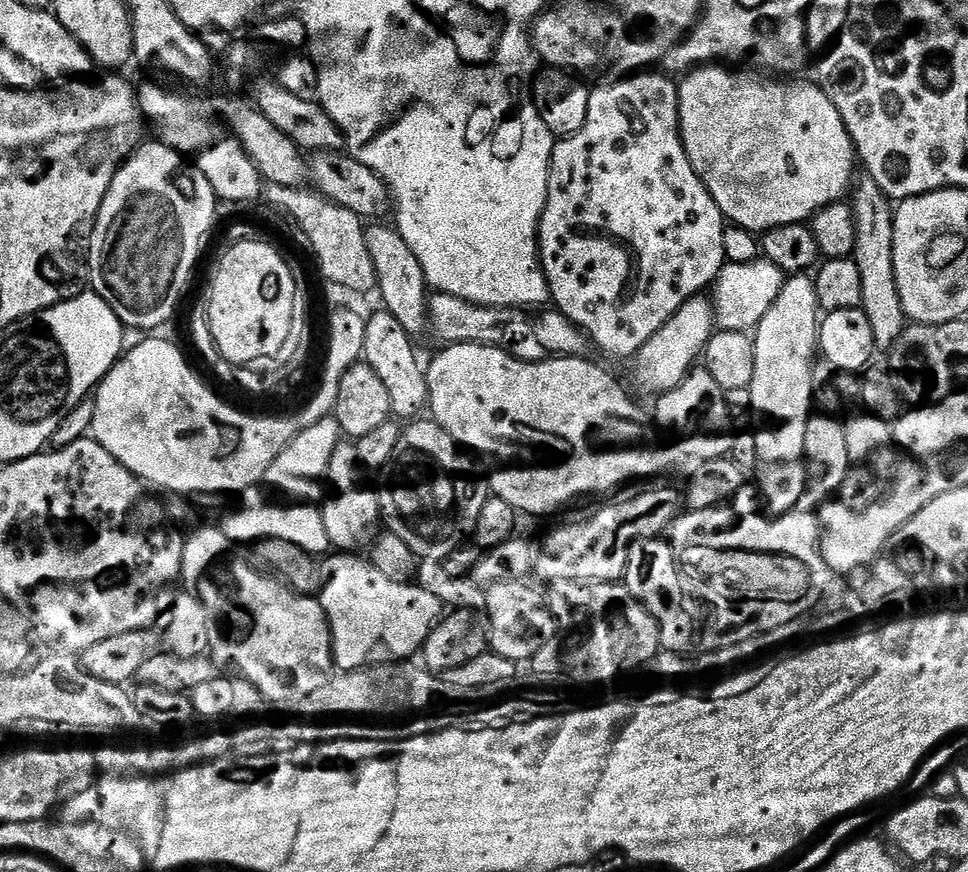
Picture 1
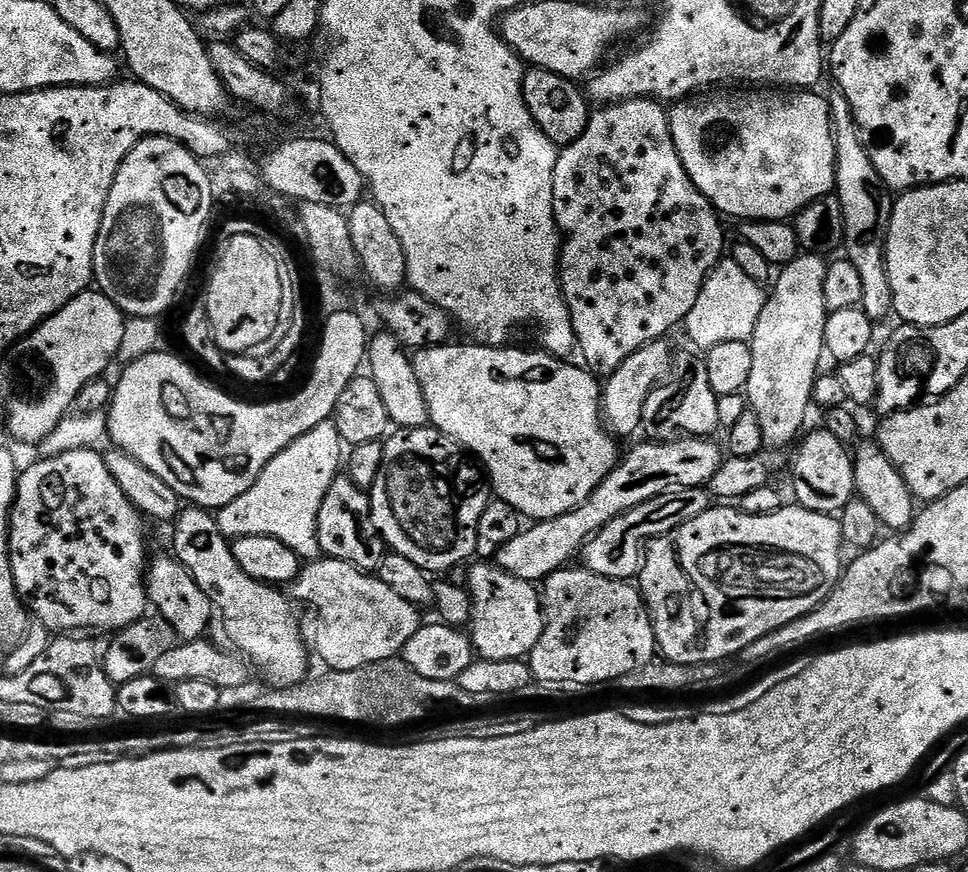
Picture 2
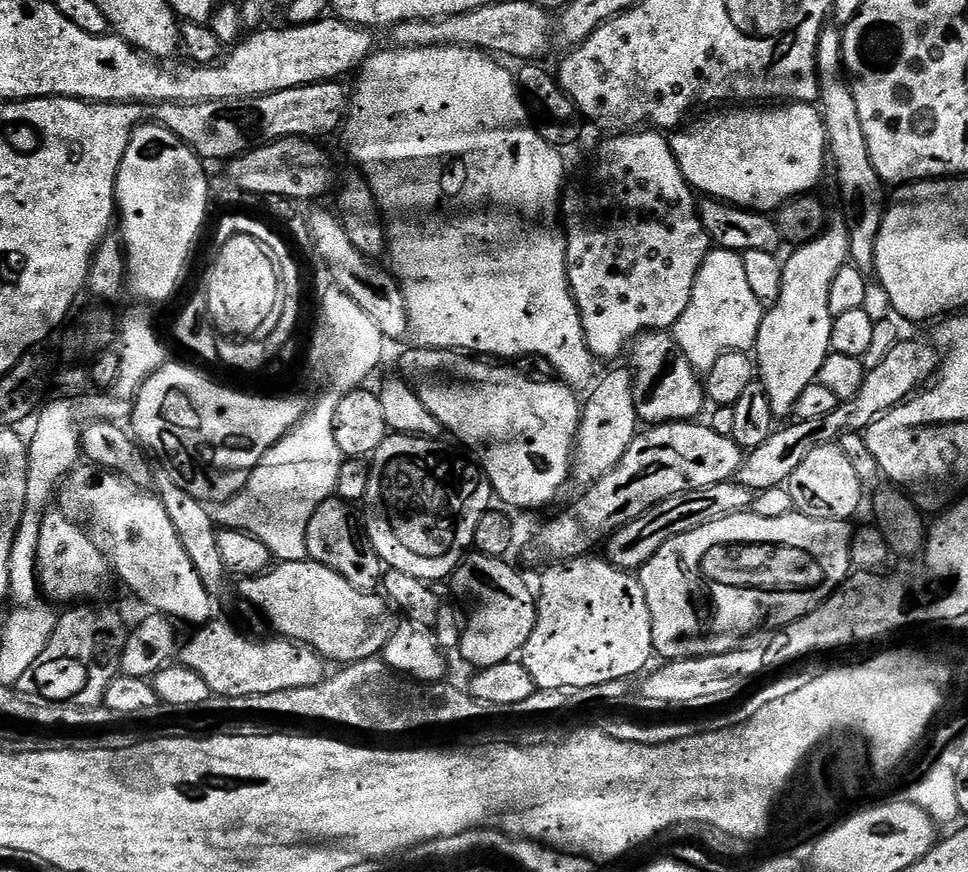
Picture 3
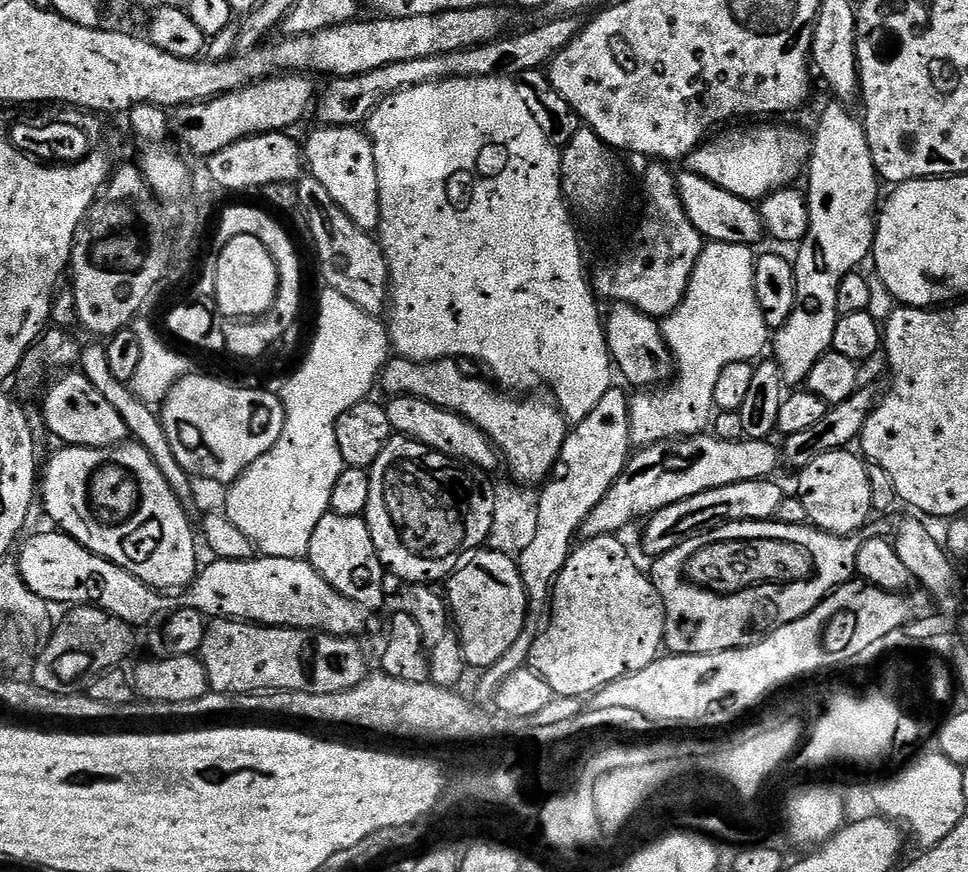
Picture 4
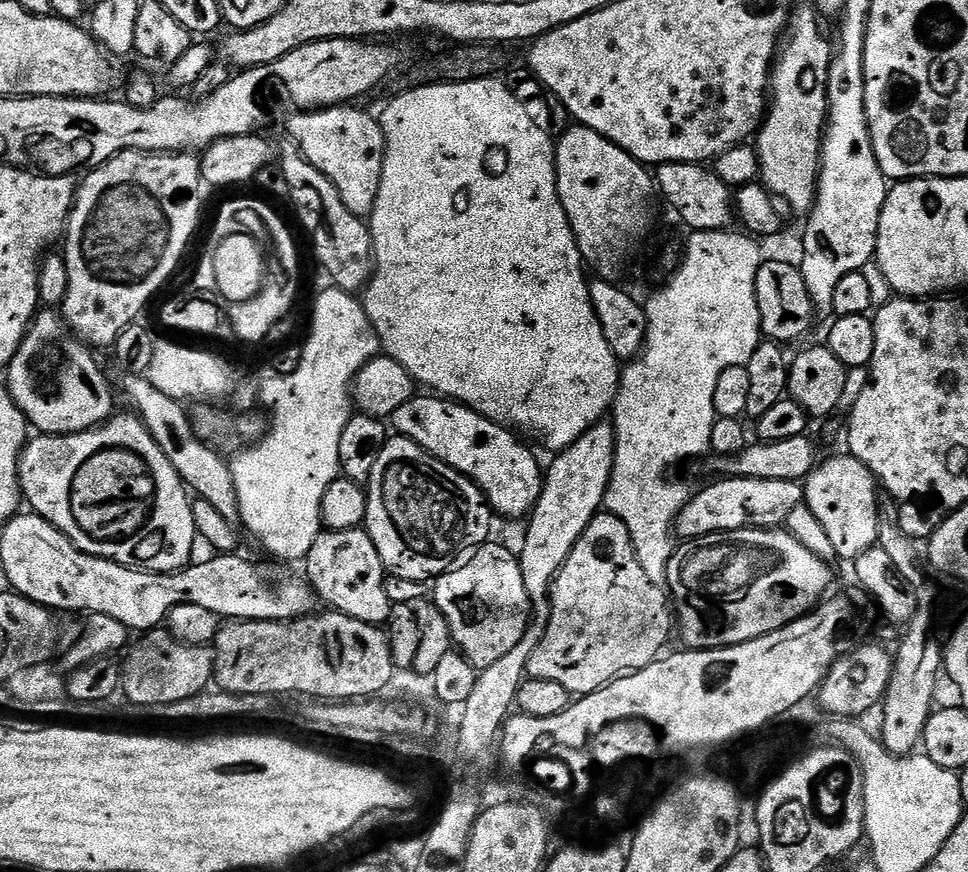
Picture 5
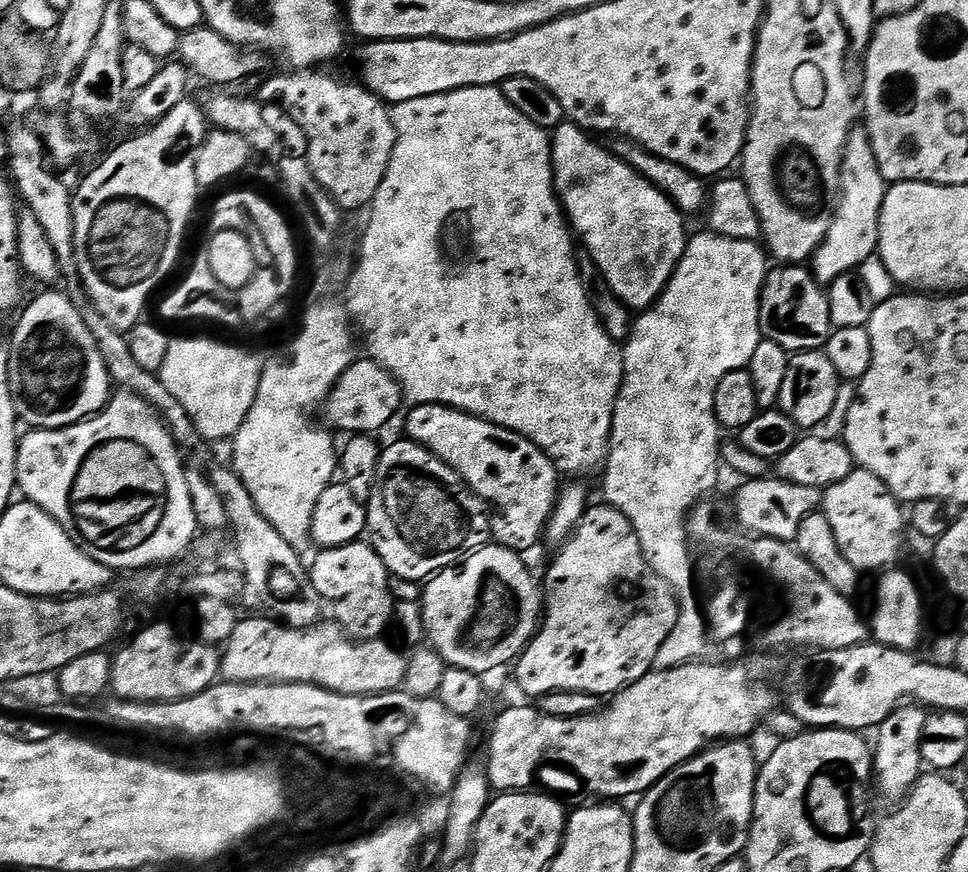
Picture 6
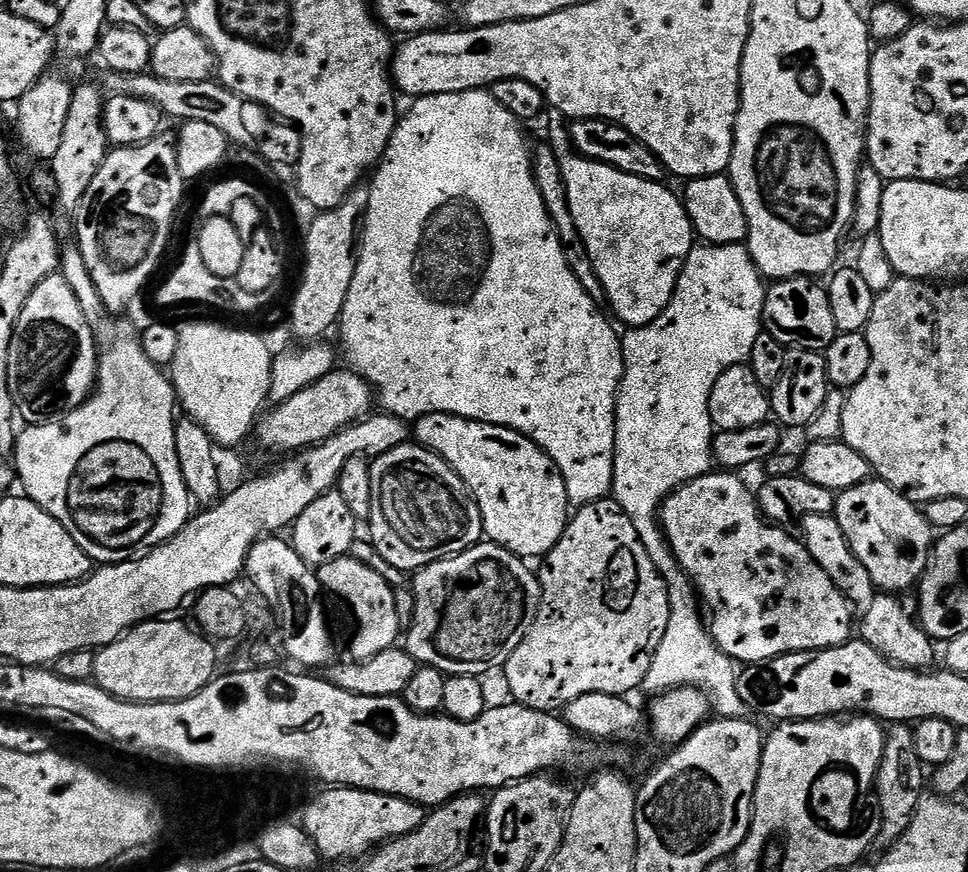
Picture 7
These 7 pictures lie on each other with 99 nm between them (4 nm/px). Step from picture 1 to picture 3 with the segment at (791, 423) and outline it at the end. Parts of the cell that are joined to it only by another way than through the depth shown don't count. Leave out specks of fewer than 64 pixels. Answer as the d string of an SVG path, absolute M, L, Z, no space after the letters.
M833 223L820 237L809 244L801 244L789 260L783 261L782 294L778 302L764 313L764 320L760 323L758 338L754 345L754 363L758 369L758 380L764 385L766 397L769 398L770 410L776 418L791 417L796 411L798 397L806 386L817 383L822 362L828 357L832 343L832 321L830 314L830 286L838 270L849 263L848 230L843 223Z

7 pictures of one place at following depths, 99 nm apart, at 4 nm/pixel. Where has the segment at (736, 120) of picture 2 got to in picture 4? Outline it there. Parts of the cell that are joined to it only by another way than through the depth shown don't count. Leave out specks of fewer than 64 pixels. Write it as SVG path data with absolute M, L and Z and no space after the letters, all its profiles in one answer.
M760 122L757 123L760 124L757 128L736 128L733 132L722 133L721 136L713 135L686 157L687 171L722 186L722 190L730 190L730 194L738 198L753 202L763 200L765 196L780 188L789 187L795 181L792 179L799 172L801 175L805 171L810 159L810 140L807 135L803 136L796 128L787 128L784 124L772 123L776 122Z

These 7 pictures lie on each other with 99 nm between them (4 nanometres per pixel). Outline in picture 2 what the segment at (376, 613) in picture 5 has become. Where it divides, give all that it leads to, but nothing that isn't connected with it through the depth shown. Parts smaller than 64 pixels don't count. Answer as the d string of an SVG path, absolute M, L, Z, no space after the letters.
M347 474L337 475L336 481L326 490L322 506L318 510L316 537L320 551L327 559L341 560L352 564L361 572L375 573L386 554L386 541L378 534L372 521L372 502L369 493L354 486Z

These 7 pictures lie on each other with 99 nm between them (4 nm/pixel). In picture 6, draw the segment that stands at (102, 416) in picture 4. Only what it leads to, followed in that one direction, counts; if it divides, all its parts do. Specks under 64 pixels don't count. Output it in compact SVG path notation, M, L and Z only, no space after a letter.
M56 290L41 291L44 292L41 296L36 296L29 304L27 301L23 305L19 313L20 321L12 332L12 340L10 339L10 394L14 394L14 406L21 421L32 430L68 428L71 424L96 415L108 404L114 388L106 363L99 353L98 343L86 328L81 314L63 291L52 291Z

